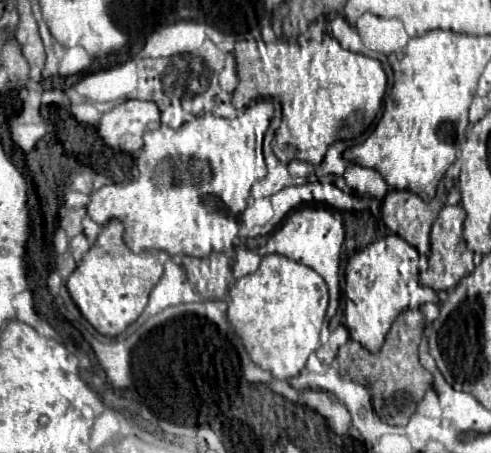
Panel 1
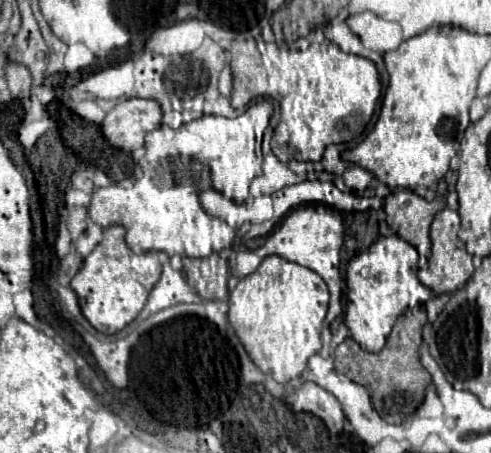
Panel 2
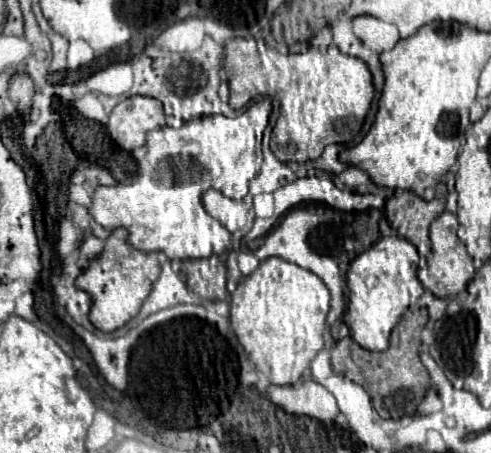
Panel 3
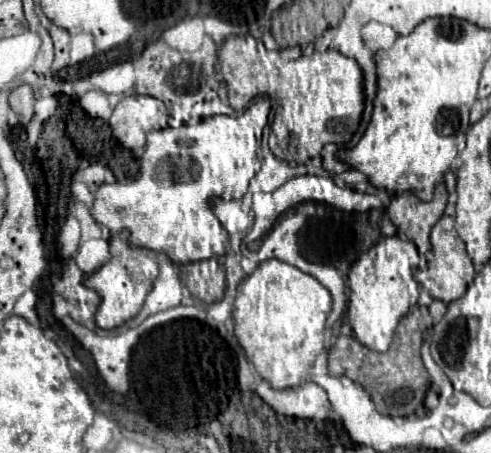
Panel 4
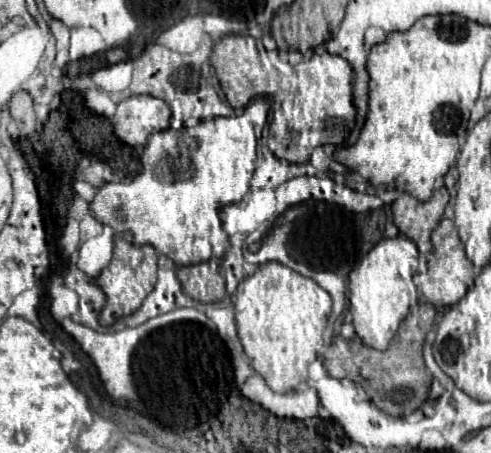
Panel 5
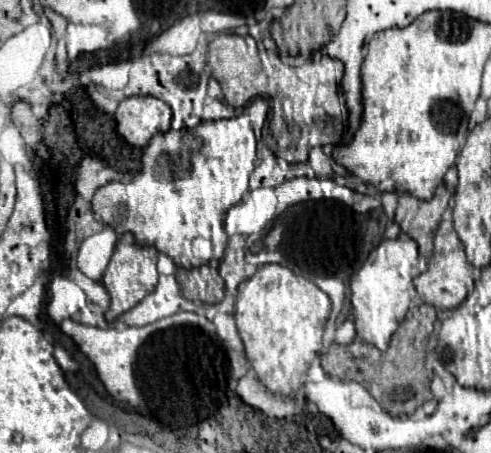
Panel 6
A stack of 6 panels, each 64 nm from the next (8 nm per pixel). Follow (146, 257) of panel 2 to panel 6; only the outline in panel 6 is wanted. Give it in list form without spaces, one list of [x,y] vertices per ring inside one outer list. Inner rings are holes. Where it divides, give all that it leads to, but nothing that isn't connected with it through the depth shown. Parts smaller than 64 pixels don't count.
[[[124,240],[116,244],[112,260],[102,278],[102,284],[110,294],[110,308],[106,310],[106,322],[114,322],[120,314],[126,314],[128,310],[132,310],[146,294],[152,292],[152,288],[158,282],[156,260],[158,260],[158,252],[154,246],[138,246]]]

